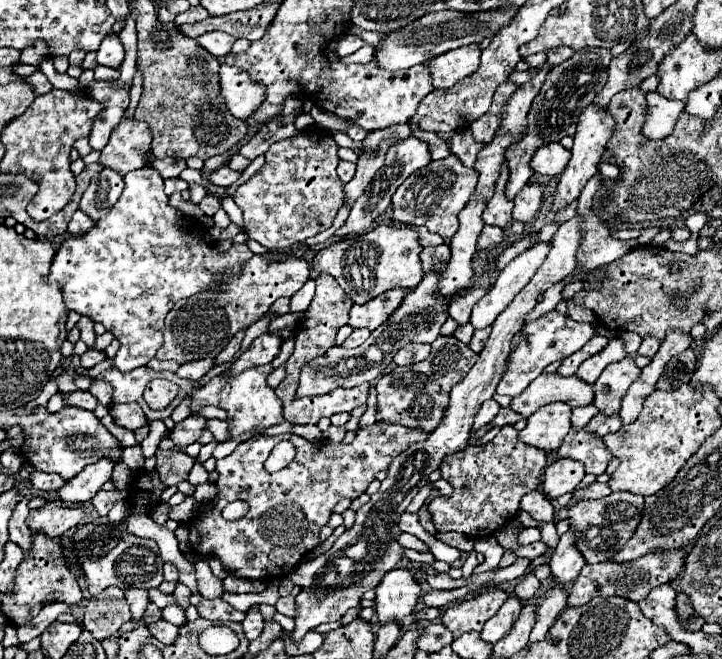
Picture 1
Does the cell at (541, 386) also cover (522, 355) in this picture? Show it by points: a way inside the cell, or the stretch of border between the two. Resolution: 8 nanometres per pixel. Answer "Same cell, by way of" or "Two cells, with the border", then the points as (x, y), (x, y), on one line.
Two cells, with the border (513, 398), (521, 395), (522, 391), (525, 391), (526, 387), (544, 372)

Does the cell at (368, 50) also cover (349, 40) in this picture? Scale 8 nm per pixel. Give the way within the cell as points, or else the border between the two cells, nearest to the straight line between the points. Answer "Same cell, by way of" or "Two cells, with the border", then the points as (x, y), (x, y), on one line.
Two cells, with the border (340, 58), (344, 58), (348, 55), (355, 53), (365, 44)

